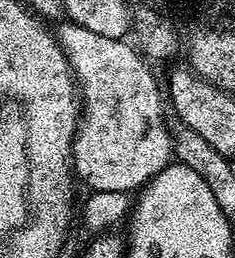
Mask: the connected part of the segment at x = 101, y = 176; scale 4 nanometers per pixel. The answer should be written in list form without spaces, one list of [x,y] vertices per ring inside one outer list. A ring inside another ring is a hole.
[[[70,22],[60,23],[59,26],[59,29],[54,29],[53,35],[69,62],[78,95],[81,97],[81,115],[70,158],[74,175],[79,180],[83,179],[91,192],[117,190],[134,193],[142,189],[144,184],[148,184],[173,160],[173,132],[172,129],[167,129],[167,124],[163,121],[165,96],[164,93],[163,96],[159,93],[159,86],[151,74],[152,65],[136,49],[135,53],[127,45],[126,39],[105,38],[105,34],[93,34],[93,30],[85,30],[85,26]]]

